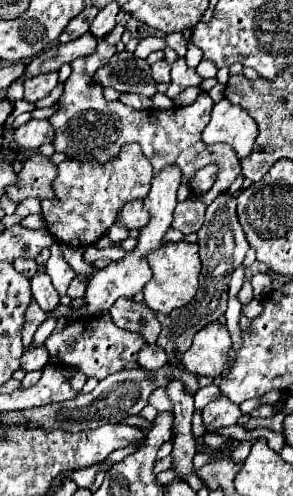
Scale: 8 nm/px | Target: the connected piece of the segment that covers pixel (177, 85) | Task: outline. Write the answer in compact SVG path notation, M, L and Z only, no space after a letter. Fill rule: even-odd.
M177 59L171 67L171 83L169 83L169 89L167 89L167 97L175 99L183 89L191 87L191 85L199 85L203 79L197 75L195 69L191 69L185 59Z

